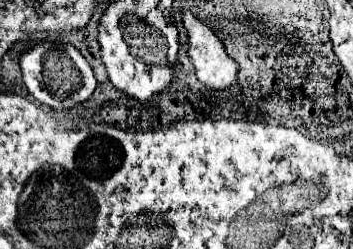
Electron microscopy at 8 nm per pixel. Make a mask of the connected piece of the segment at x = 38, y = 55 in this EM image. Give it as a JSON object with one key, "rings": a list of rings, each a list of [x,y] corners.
{"rings":[[[47,41],[35,45],[21,57],[21,71],[29,95],[55,111],[73,109],[75,105],[85,103],[97,87],[97,79],[93,75],[91,65],[73,45],[57,45],[55,51],[51,51],[51,43]]]}

